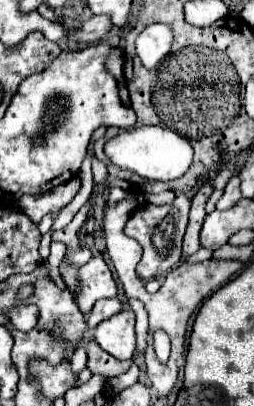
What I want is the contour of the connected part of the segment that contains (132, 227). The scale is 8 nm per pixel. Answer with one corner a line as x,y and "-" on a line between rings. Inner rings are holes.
178,193
176,201
172,205
158,207
158,205
146,203
130,215
124,233
134,237
144,249
144,255
138,263
138,275
142,279
148,281
148,279
160,277
182,261
182,237
184,237
184,231
188,225
188,211
190,211
190,195

